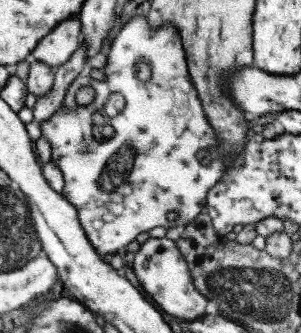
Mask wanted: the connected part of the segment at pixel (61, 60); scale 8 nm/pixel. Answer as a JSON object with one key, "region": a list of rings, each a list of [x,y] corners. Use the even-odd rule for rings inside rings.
{"region":[[[78,16],[58,23],[49,34],[36,44],[29,60],[41,62],[56,69],[65,65],[80,46]]]}

